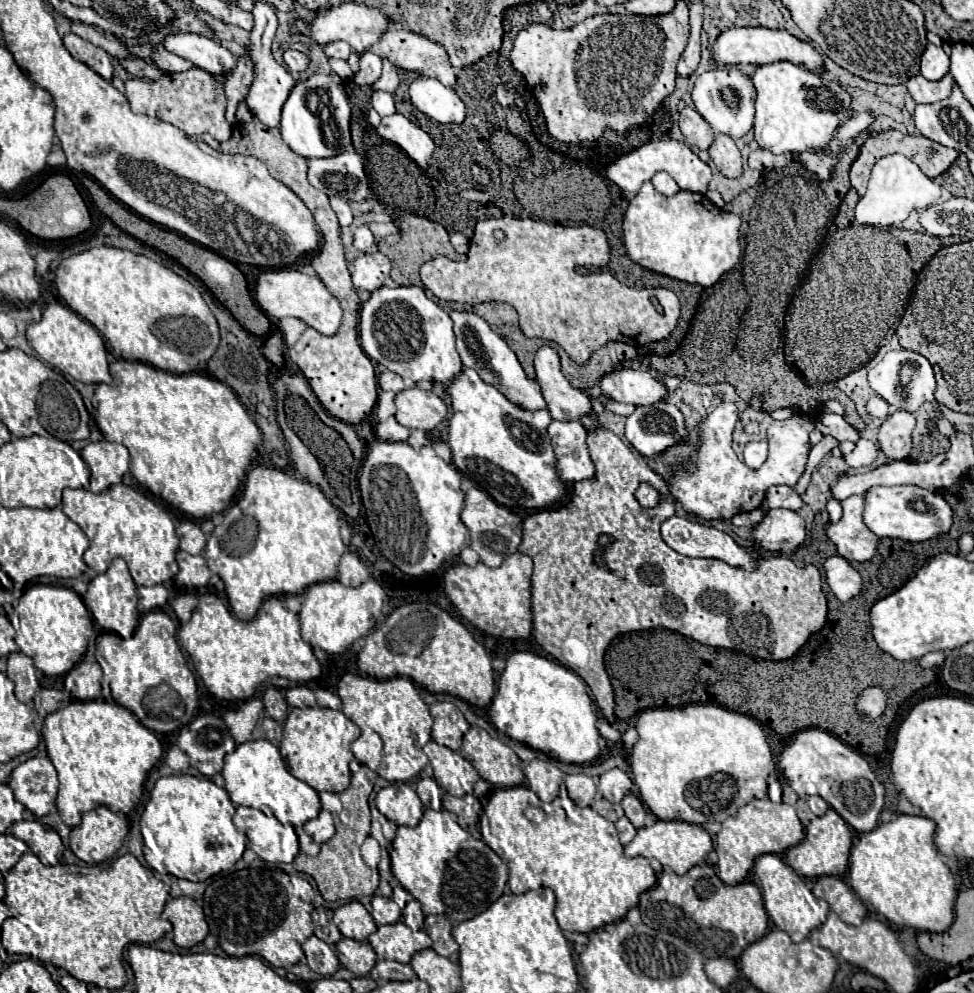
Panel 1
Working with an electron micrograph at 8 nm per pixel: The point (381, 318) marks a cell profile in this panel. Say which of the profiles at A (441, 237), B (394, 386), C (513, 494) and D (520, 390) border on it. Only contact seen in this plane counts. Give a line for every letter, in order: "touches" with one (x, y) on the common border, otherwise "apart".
A: touches (412, 285)
B: touches (394, 373)
C: touches (455, 376)
D: touches (455, 338)

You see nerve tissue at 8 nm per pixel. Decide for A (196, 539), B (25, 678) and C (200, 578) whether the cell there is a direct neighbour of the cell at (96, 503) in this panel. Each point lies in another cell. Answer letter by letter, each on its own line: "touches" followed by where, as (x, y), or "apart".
A: touches (177, 536)
B: apart
C: touches (176, 564)

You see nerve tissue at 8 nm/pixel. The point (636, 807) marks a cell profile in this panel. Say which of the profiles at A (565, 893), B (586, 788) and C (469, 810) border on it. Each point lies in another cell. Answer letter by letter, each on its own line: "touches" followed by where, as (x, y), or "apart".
A: touches (622, 808)
B: apart
C: apart

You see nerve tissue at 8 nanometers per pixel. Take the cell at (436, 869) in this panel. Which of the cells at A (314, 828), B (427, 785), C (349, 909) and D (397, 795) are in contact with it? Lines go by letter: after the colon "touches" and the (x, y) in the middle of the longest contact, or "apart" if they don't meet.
A: apart
B: touches (433, 809)
C: apart
D: touches (414, 825)

